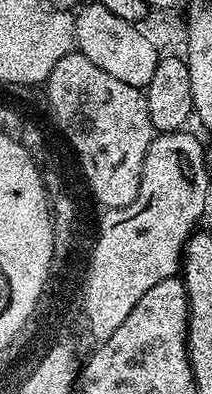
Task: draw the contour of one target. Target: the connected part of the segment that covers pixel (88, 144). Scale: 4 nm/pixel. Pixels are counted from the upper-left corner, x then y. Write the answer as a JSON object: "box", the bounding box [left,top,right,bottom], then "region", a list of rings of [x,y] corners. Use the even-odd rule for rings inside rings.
{"box":[47,51,154,210],"region":[[[79,51],[67,53],[65,57],[58,59],[58,63],[54,63],[51,84],[47,89],[51,92],[51,99],[61,124],[64,129],[67,129],[72,141],[75,141],[84,159],[84,166],[88,169],[88,176],[92,179],[89,194],[97,202],[100,200],[105,210],[126,207],[134,203],[134,195],[138,195],[138,187],[142,179],[142,163],[146,159],[146,151],[154,136],[150,111],[146,111],[144,90],[130,87],[130,83],[121,83],[119,79],[114,79],[114,75],[90,63],[90,59],[86,59],[86,55],[82,55]]]}

